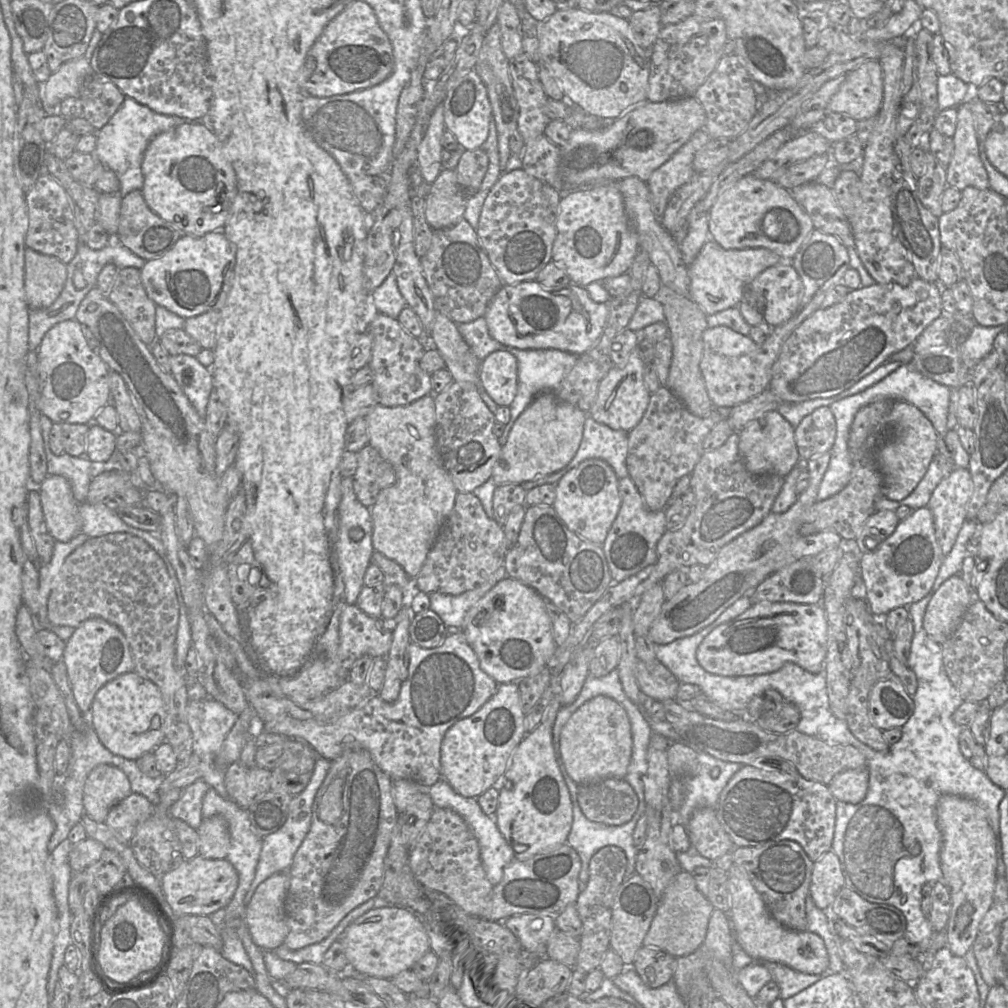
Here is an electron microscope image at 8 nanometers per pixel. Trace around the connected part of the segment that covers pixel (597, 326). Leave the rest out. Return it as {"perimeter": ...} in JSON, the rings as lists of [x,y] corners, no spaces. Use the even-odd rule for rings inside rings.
{"perimeter":[[[528,280],[503,284],[490,301],[484,318],[490,335],[506,346],[521,350],[555,349],[580,356],[598,343],[608,315],[608,305],[593,301],[586,287],[569,284],[562,288],[547,288],[537,281]]]}

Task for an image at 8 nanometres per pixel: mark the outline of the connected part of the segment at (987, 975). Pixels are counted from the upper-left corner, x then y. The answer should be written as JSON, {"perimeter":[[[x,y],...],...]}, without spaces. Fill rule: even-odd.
{"perimeter":[[[996,926],[988,933],[979,933],[971,947],[982,977],[990,987],[999,984],[994,975],[992,962],[999,952],[1000,935],[1001,926]]]}

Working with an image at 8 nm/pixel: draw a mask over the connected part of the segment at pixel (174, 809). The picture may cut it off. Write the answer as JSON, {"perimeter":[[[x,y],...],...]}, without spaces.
{"perimeter":[[[204,780],[183,788],[180,798],[169,808],[169,815],[186,822],[197,830],[203,821],[203,798],[210,788],[211,786]]]}

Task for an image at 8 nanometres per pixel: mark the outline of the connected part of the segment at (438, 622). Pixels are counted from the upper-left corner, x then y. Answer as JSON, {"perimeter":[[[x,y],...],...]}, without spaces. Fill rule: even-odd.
{"perimeter":[[[427,610],[412,616],[408,632],[411,643],[431,649],[440,646],[451,630],[435,612]]]}

